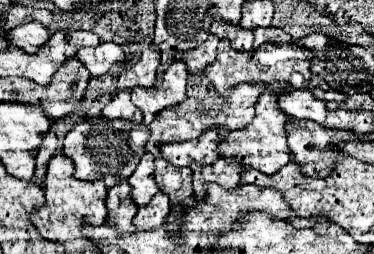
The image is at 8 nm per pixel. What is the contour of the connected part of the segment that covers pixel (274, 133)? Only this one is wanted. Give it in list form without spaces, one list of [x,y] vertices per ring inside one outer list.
[[[264,92],[260,96],[260,100],[256,102],[256,116],[252,120],[252,124],[248,124],[248,128],[240,128],[240,130],[228,130],[228,128],[218,128],[218,148],[220,154],[234,156],[242,166],[250,166],[256,168],[264,174],[276,174],[284,164],[290,162],[290,152],[288,152],[288,144],[286,144],[286,114],[280,110],[276,96],[272,96],[272,92]]]

